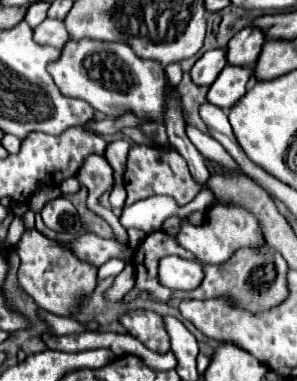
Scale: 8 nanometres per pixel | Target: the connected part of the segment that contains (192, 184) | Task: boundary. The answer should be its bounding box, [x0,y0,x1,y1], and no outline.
[124,143,204,205]

